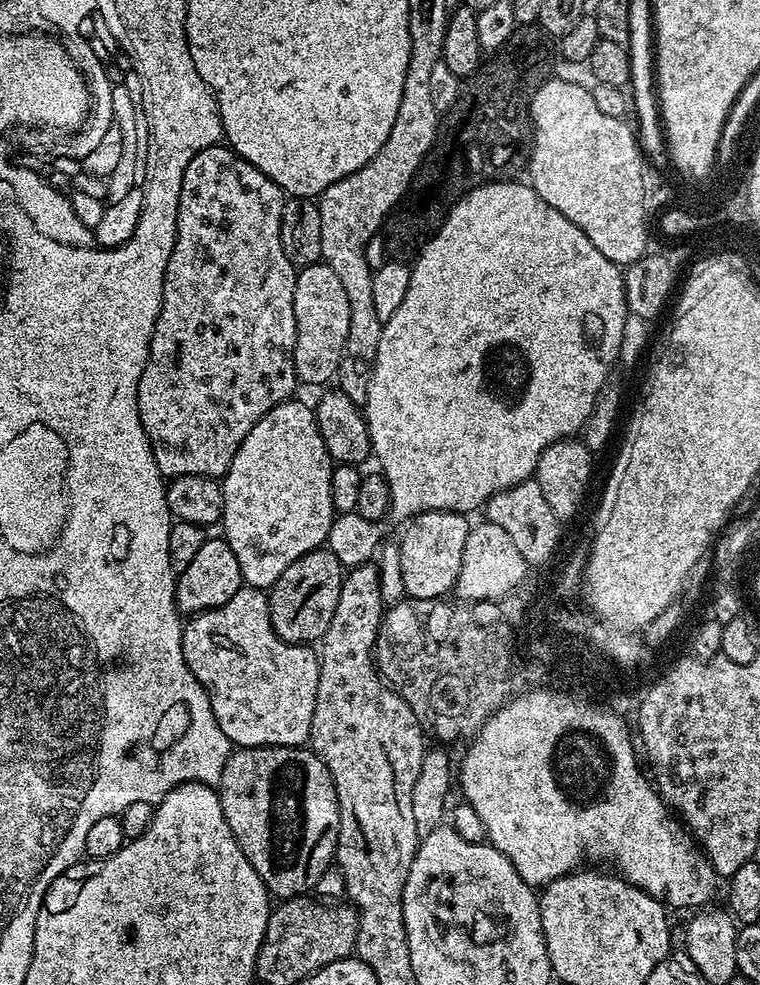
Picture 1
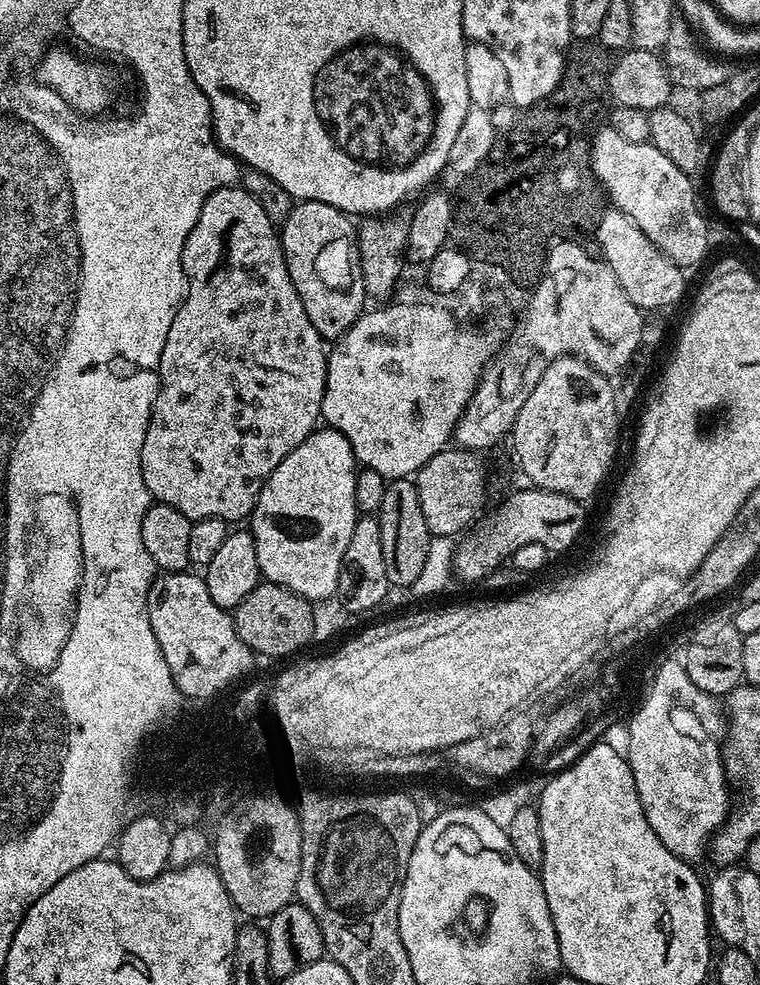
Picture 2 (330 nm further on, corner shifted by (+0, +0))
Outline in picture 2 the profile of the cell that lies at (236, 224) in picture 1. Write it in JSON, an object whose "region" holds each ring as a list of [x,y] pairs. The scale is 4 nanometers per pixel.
{"region":[[[243,186],[219,188],[214,190],[214,194],[210,194],[210,198],[204,200],[202,214],[198,214],[198,222],[186,238],[186,246],[182,250],[180,261],[186,285],[184,301],[174,314],[174,322],[170,322],[166,346],[162,346],[160,389],[152,407],[152,417],[146,430],[146,442],[142,442],[140,455],[142,478],[153,501],[174,506],[174,510],[182,510],[182,514],[186,514],[188,520],[195,522],[206,518],[218,518],[229,522],[247,521],[251,517],[262,486],[268,481],[270,474],[274,474],[278,462],[282,462],[282,458],[286,458],[290,450],[294,450],[311,432],[315,432],[321,423],[324,387],[328,377],[326,341],[318,334],[318,330],[314,330],[314,322],[306,318],[306,306],[302,306],[302,298],[298,298],[298,290],[294,290],[290,270],[284,261],[277,225]]]}

